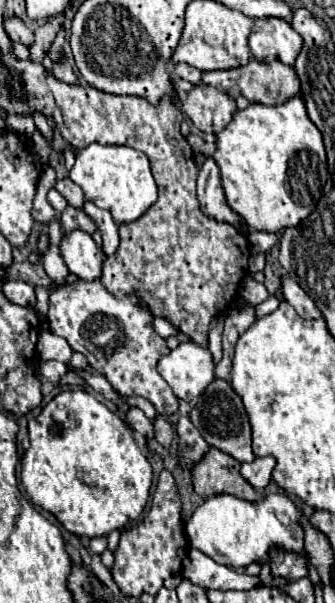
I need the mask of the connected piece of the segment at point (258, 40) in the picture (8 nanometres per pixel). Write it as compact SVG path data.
M259 18L253 22L249 36L251 56L259 62L279 60L293 66L295 58L301 52L303 38L291 28L287 20L279 18Z

